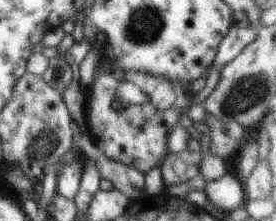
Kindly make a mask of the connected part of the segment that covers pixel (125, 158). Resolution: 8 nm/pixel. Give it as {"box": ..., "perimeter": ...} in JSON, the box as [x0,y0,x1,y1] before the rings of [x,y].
{"box":[85,61,193,175],"perimeter":[[[100,61],[95,71],[95,80],[91,86],[93,93],[85,105],[85,122],[87,133],[93,144],[103,151],[111,160],[136,168],[144,175],[155,167],[161,167],[169,155],[166,149],[167,135],[171,128],[178,124],[182,113],[187,113],[187,105],[193,98],[187,93],[186,85],[181,82],[171,84],[162,78],[143,75],[143,73],[125,73],[115,70],[108,62]]]}

